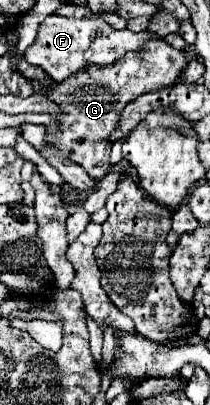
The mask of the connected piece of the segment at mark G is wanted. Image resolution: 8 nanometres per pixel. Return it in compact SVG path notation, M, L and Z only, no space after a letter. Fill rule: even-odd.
M149 40L141 48L141 52L129 52L109 66L87 66L65 82L53 82L45 86L33 80L33 90L45 94L61 108L61 114L53 118L57 126L47 128L45 140L57 146L67 158L83 166L89 176L103 178L111 168L111 134L121 120L123 108L145 92L175 86L181 80L181 72L185 66L187 54L183 50L175 50L163 40Z

